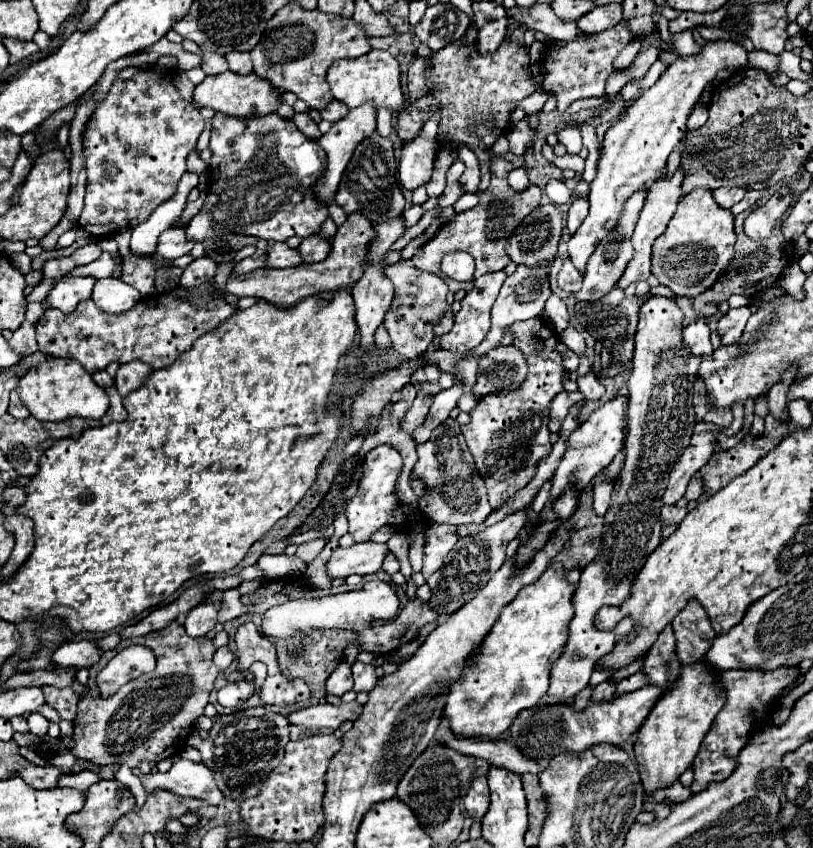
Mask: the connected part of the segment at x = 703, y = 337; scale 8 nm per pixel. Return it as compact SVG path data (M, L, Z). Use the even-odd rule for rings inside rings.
M703 320L691 322L689 326L683 328L683 342L689 346L689 350L697 358L705 358L713 354L713 346L709 342L709 326Z

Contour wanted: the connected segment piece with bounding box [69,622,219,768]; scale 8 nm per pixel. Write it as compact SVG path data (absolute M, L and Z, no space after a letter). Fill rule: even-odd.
M171 622L167 628L149 632L145 636L131 638L125 644L145 644L155 652L159 668L151 674L143 674L137 680L125 684L113 698L99 700L95 674L101 666L93 666L89 672L89 692L87 700L79 706L79 712L73 720L73 744L69 752L77 758L83 758L93 764L123 764L129 768L137 768L139 762L159 762L179 752L187 738L187 726L193 726L195 720L203 714L205 706L209 704L209 692L213 690L213 682L219 674L219 668L211 662L215 654L215 646L209 638L193 638L185 632L185 628L177 622Z

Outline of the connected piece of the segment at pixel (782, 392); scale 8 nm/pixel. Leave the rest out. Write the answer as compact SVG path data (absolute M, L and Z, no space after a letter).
M797 367L789 368L783 374L781 380L769 390L766 396L769 414L777 420L789 420L787 418L787 392L795 378Z

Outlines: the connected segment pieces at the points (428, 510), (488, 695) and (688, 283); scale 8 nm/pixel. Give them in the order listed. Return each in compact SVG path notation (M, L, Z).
M445 420L439 424L431 438L417 446L419 462L413 468L413 480L419 480L425 484L425 520L427 524L473 524L481 522L489 516L493 510L487 502L487 490L485 484L475 468L473 456L465 444L465 436L461 434L461 428L457 420Z
M553 564L535 584L521 588L515 600L501 608L489 636L475 648L459 678L449 686L441 720L449 722L453 734L461 738L497 738L509 728L519 710L539 702L549 688L551 666L567 640L573 592L575 586L567 582L563 566Z
M697 188L685 194L667 226L667 230L653 244L653 276L675 296L697 296L711 288L717 276L727 268L733 258L735 230L733 214L717 206L711 190Z

